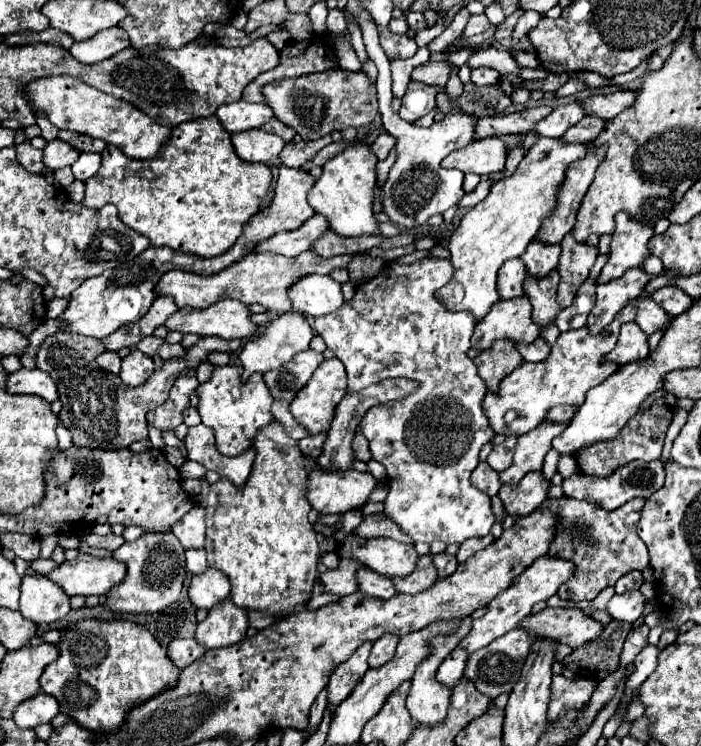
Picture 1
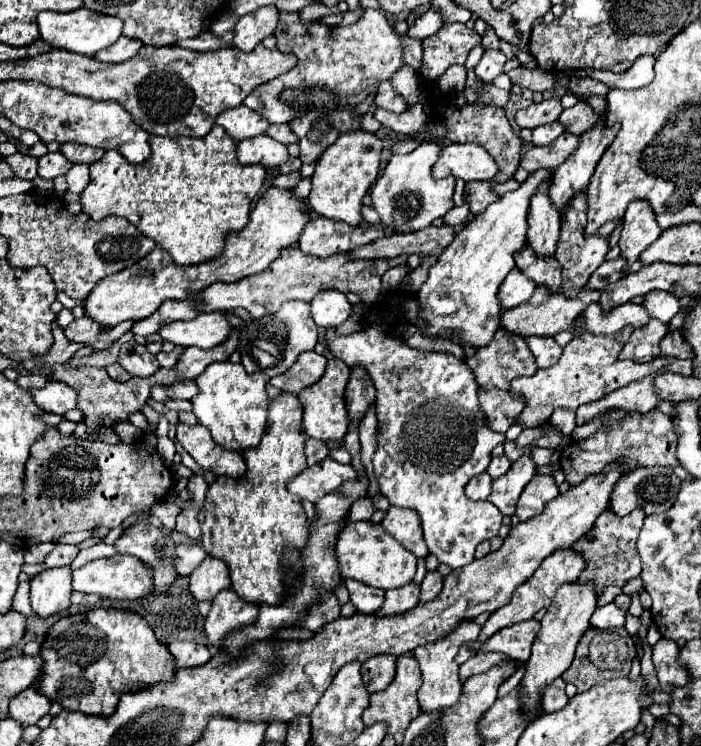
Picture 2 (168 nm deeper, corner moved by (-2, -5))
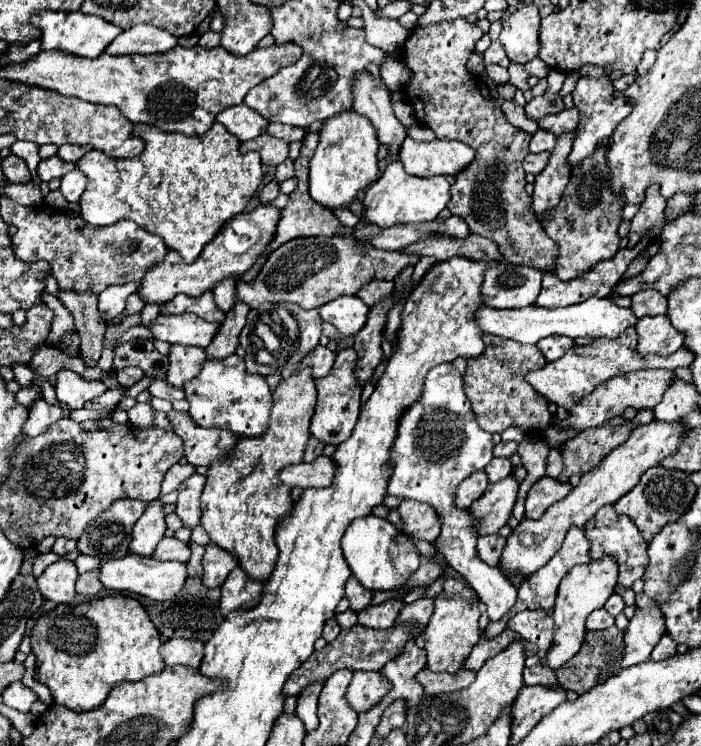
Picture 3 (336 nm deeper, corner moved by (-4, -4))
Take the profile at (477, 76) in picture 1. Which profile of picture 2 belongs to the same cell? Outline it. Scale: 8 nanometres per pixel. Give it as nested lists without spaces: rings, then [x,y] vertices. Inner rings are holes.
[[[486,50],[474,72],[480,80],[492,82],[498,74],[504,72],[504,64],[506,64],[506,56],[502,50]]]

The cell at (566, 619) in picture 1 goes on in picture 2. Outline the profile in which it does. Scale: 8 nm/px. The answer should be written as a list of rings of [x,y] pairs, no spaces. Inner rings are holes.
[[[534,618],[508,626],[498,634],[494,634],[486,644],[482,644],[480,652],[504,652],[510,658],[524,662],[530,656],[530,646],[538,630],[540,630],[540,622]]]

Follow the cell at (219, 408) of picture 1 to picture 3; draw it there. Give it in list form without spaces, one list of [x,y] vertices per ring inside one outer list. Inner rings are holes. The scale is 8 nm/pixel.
[[[230,355],[226,359],[206,359],[202,371],[192,381],[184,383],[186,401],[190,403],[190,415],[202,427],[230,429],[236,435],[258,437],[268,429],[272,393],[262,375],[252,375],[244,367],[244,359]]]

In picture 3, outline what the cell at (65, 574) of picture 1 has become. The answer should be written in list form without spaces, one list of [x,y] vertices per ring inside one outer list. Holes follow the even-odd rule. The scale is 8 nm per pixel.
[[[126,555],[122,559],[112,559],[108,563],[102,565],[102,573],[100,573],[100,581],[106,589],[114,589],[114,591],[130,591],[130,593],[138,593],[144,595],[152,601],[166,601],[172,599],[182,587],[184,581],[188,579],[188,569],[186,563],[180,561],[158,561],[154,557],[140,557],[140,555]]]

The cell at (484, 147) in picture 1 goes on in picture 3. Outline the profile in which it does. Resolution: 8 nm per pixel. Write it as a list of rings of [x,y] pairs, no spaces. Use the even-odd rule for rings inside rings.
[[[408,137],[398,153],[398,159],[408,175],[456,175],[474,161],[474,151],[468,145],[452,139],[434,139],[422,143]]]

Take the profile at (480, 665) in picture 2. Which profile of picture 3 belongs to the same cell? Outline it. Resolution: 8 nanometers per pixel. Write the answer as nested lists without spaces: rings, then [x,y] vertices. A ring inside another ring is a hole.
[[[422,669],[416,675],[416,681],[424,687],[428,695],[440,695],[468,687],[474,681],[474,673],[468,669],[460,669],[460,673],[456,675],[446,675],[446,673],[432,673],[430,669]]]

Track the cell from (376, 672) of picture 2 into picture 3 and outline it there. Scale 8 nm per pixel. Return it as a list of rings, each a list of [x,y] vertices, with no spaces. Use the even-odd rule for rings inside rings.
[[[356,671],[346,689],[346,701],[356,713],[366,713],[378,705],[390,689],[392,685],[378,671]]]

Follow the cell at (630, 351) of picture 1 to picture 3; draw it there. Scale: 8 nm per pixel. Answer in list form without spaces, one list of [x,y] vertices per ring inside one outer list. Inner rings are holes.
[[[666,315],[658,317],[642,317],[636,323],[638,333],[638,353],[648,355],[670,355],[682,347],[685,335],[672,327]]]

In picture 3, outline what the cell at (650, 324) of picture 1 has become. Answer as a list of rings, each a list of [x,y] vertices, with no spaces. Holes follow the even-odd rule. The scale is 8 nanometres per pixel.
[[[590,297],[584,303],[576,303],[564,309],[544,309],[538,305],[522,307],[522,309],[492,309],[480,307],[476,311],[476,323],[484,333],[512,339],[518,343],[536,343],[550,335],[566,335],[566,337],[618,337],[624,329],[636,325],[636,315],[632,309],[622,309],[614,305],[610,299]]]

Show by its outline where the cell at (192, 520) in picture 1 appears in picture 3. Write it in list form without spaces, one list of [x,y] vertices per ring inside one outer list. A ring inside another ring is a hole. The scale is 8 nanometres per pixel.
[[[192,473],[180,487],[176,499],[176,515],[184,521],[186,527],[196,527],[200,523],[200,495],[204,487],[204,477],[200,473]]]

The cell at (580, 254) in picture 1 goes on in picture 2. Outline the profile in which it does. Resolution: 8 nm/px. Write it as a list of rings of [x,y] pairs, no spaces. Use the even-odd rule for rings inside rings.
[[[582,192],[582,194],[574,196],[570,206],[566,208],[566,214],[562,216],[562,230],[560,230],[560,240],[558,240],[558,248],[556,248],[556,260],[562,264],[560,292],[566,298],[574,298],[584,288],[584,284],[588,282],[592,272],[604,262],[604,256],[610,250],[606,238],[600,238],[596,234],[586,236],[584,226],[586,226],[586,194]]]

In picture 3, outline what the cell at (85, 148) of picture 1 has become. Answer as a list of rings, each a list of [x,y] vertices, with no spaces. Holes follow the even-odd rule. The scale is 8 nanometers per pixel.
[[[62,145],[62,147],[58,147],[58,157],[60,159],[64,159],[64,161],[70,161],[70,163],[78,163],[80,161],[80,157],[84,155],[84,153],[88,153],[90,151],[90,147],[88,145]]]

